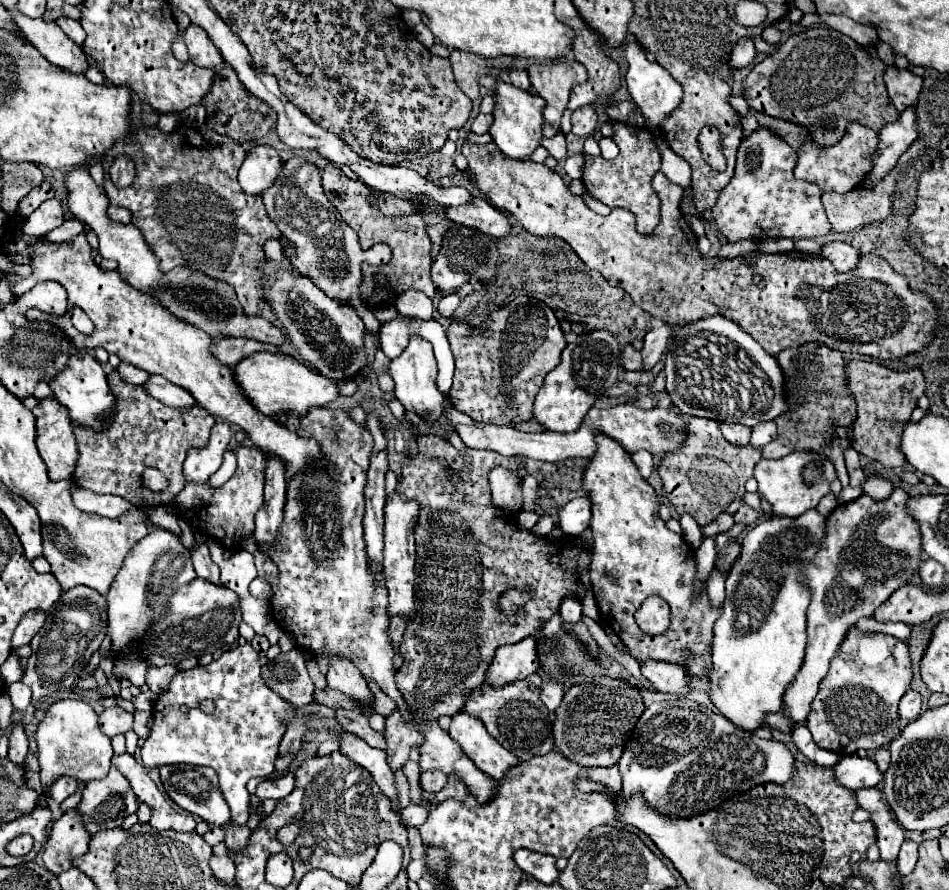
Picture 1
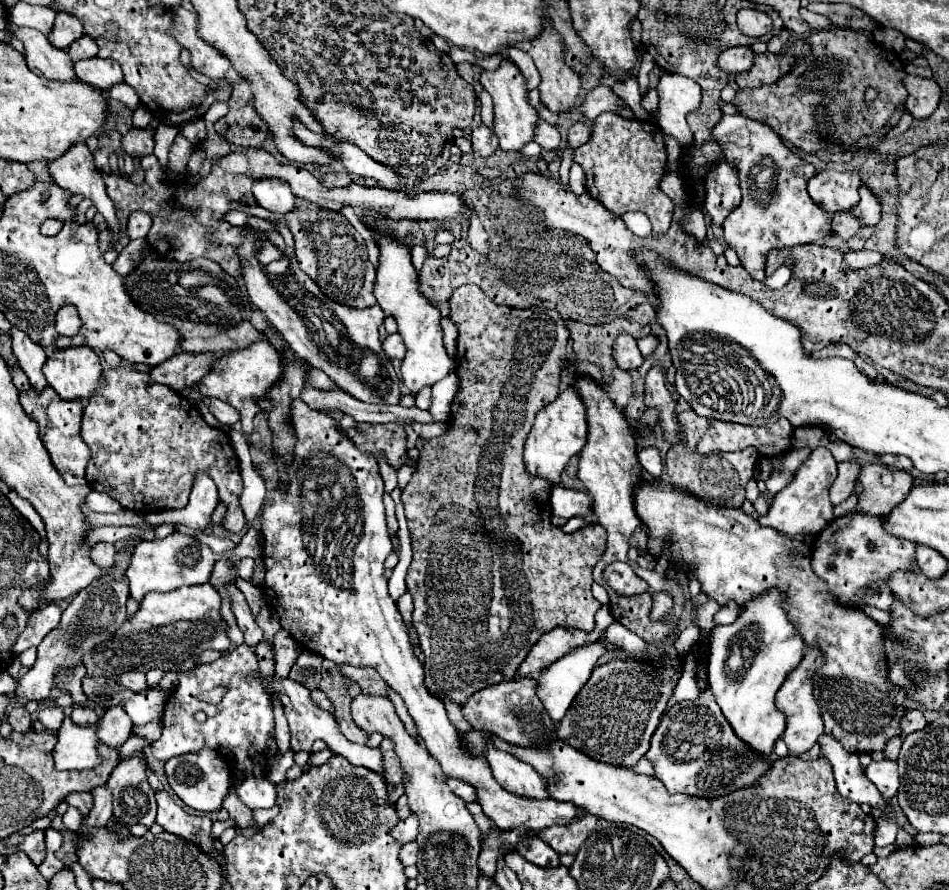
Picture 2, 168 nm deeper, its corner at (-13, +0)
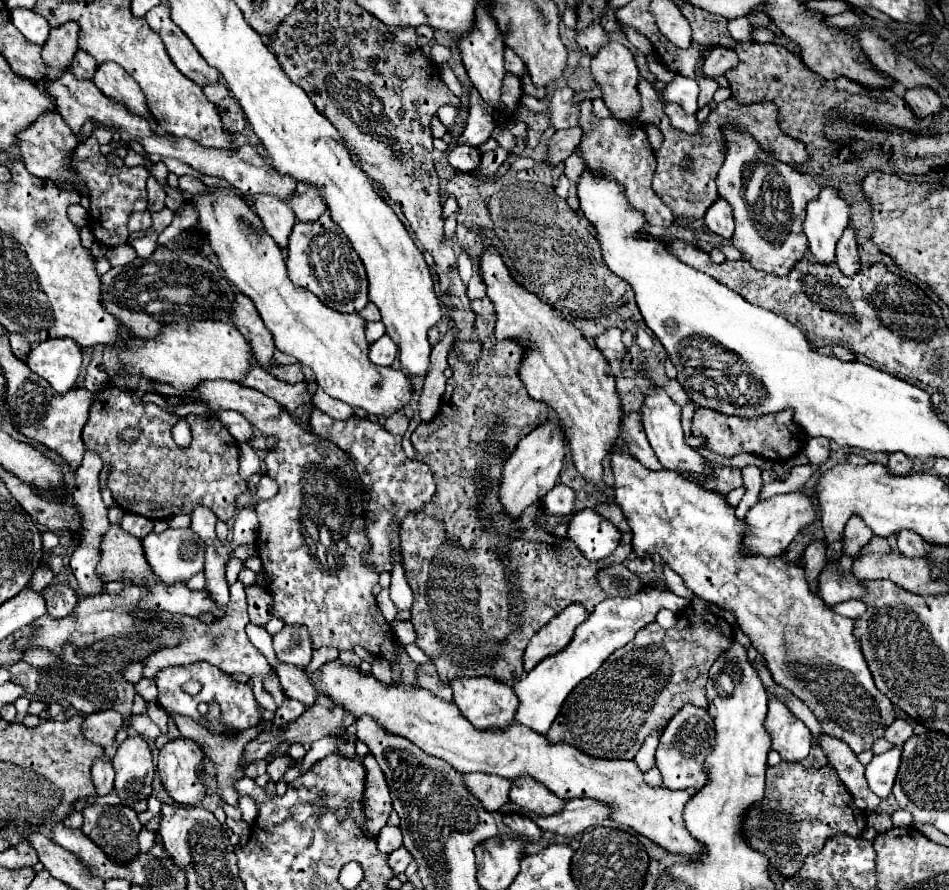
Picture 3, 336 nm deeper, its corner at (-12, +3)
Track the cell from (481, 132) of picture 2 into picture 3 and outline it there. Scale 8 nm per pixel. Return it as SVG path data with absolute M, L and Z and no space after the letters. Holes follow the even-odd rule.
M456 146L450 154L448 154L448 166L452 166L454 170L460 172L470 172L478 166L480 162L480 154L474 146Z

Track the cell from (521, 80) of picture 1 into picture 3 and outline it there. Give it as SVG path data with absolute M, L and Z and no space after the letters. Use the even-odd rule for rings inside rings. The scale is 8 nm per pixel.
M512 48L504 50L504 60L506 60L506 70L508 72L512 72L516 76L524 74L524 62L522 62L522 58Z

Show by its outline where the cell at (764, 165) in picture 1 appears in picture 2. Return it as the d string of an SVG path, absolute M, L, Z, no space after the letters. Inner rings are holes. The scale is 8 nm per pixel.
M723 115L713 129L713 137L725 149L725 157L739 169L743 199L735 207L725 223L725 241L739 255L741 265L755 279L765 279L765 257L771 249L793 247L803 243L823 243L831 235L831 219L809 199L807 181L817 173L815 167L797 157L783 139L763 123L745 119L743 115ZM753 173L761 173L761 203L755 199Z

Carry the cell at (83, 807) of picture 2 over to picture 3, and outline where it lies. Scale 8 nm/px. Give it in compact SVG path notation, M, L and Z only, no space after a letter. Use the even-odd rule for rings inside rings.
M90 804L84 808L82 832L104 850L116 864L128 864L138 854L138 832L142 824L136 812L126 806Z

